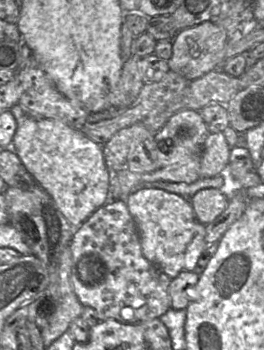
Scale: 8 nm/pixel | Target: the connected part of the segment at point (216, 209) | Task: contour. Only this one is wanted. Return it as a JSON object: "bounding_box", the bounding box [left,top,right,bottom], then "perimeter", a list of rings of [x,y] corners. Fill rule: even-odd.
{"bounding_box":[190,188,229,225],"perimeter":[[[204,188],[196,192],[190,202],[197,221],[208,225],[221,215],[229,199],[217,188]]]}

